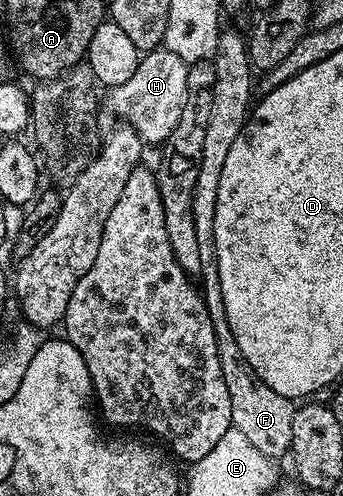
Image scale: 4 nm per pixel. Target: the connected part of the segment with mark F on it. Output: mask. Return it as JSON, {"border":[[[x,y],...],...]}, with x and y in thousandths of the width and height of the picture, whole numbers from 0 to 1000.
{"border":[[[650,60],[638,69],[618,125],[630,147],[624,194],[606,236],[606,268],[595,268],[589,329],[577,335],[577,361],[560,373],[566,403],[554,409],[554,421],[566,429],[566,514],[577,520],[580,542],[589,544],[583,579],[595,589],[601,621],[624,649],[653,776],[665,776],[665,792],[676,808],[679,867],[711,873],[711,881],[723,881],[723,889],[735,889],[735,897],[746,897],[758,913],[770,913],[778,921],[802,921],[799,917],[837,915],[848,907],[851,857],[863,821],[848,806],[805,792],[805,784],[781,784],[781,776],[758,768],[758,760],[706,722],[653,631],[653,607],[636,565],[636,534],[624,520],[624,415],[641,365],[641,341],[653,341],[653,323],[665,317],[665,300],[676,300],[676,284],[688,284],[708,252],[717,250],[723,218],[735,208],[735,198],[729,200],[735,129],[723,117],[720,81]]]}

